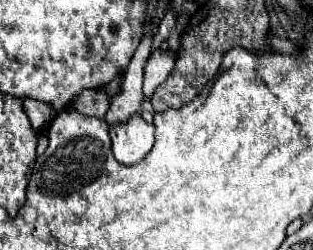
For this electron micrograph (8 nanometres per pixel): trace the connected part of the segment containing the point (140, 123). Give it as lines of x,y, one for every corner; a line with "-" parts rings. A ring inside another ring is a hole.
133,113
127,121
121,121
109,129
113,141
113,155
123,165
139,163
153,147
153,125
149,125
139,113

